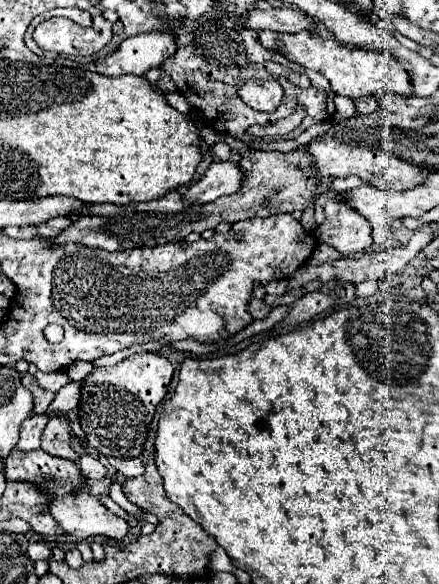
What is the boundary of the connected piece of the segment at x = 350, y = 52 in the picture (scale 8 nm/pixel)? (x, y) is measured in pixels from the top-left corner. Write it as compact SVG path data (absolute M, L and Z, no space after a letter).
M265 30L259 34L259 42L265 50L279 52L291 62L297 62L305 68L311 68L319 74L323 74L331 90L335 94L347 96L347 98L361 98L361 96L371 96L373 92L395 92L405 98L413 98L413 84L409 72L389 54L377 52L377 50L365 50L365 48L347 48L339 44L337 40L313 36L309 32L301 34L275 34L271 30Z

